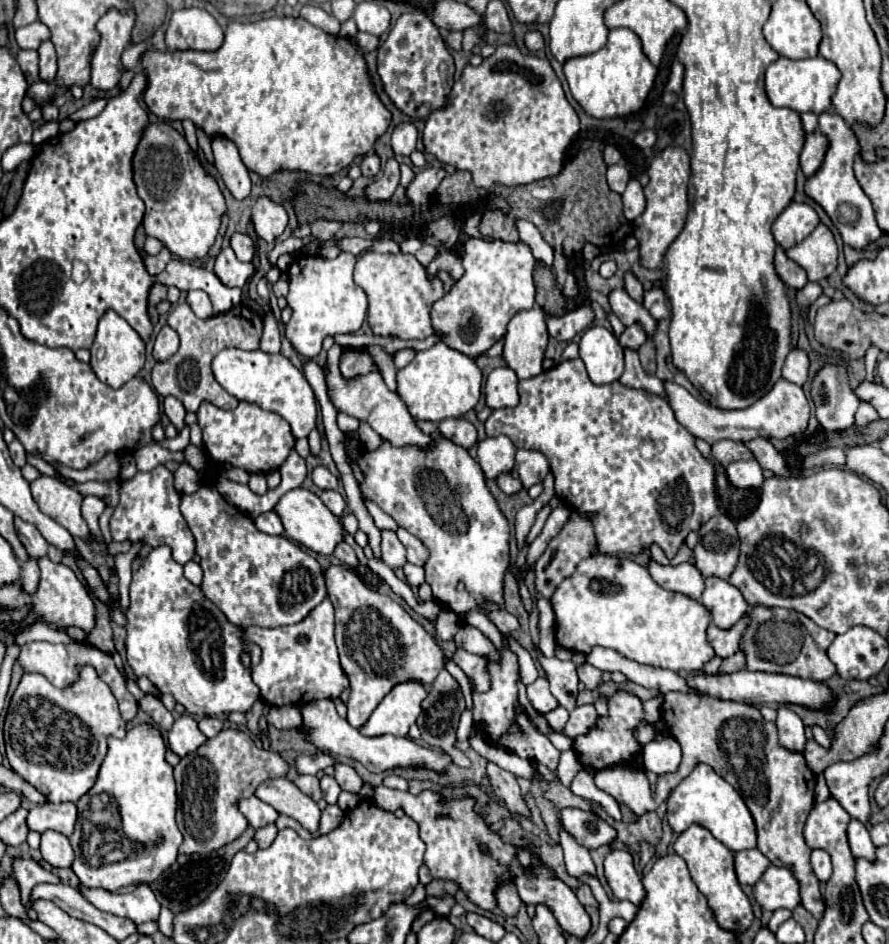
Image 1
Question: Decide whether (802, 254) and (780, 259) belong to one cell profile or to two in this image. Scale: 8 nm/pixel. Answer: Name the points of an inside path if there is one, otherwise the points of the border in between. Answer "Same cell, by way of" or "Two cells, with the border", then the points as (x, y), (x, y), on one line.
Two cells, with the border (785, 249), (785, 254), (807, 272), (810, 281)

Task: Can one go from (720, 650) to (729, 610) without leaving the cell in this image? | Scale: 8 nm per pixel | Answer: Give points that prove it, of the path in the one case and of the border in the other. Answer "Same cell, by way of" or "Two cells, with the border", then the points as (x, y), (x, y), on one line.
Two cells, with the border (712, 623), (717, 628), (730, 630), (743, 616), (748, 615)

